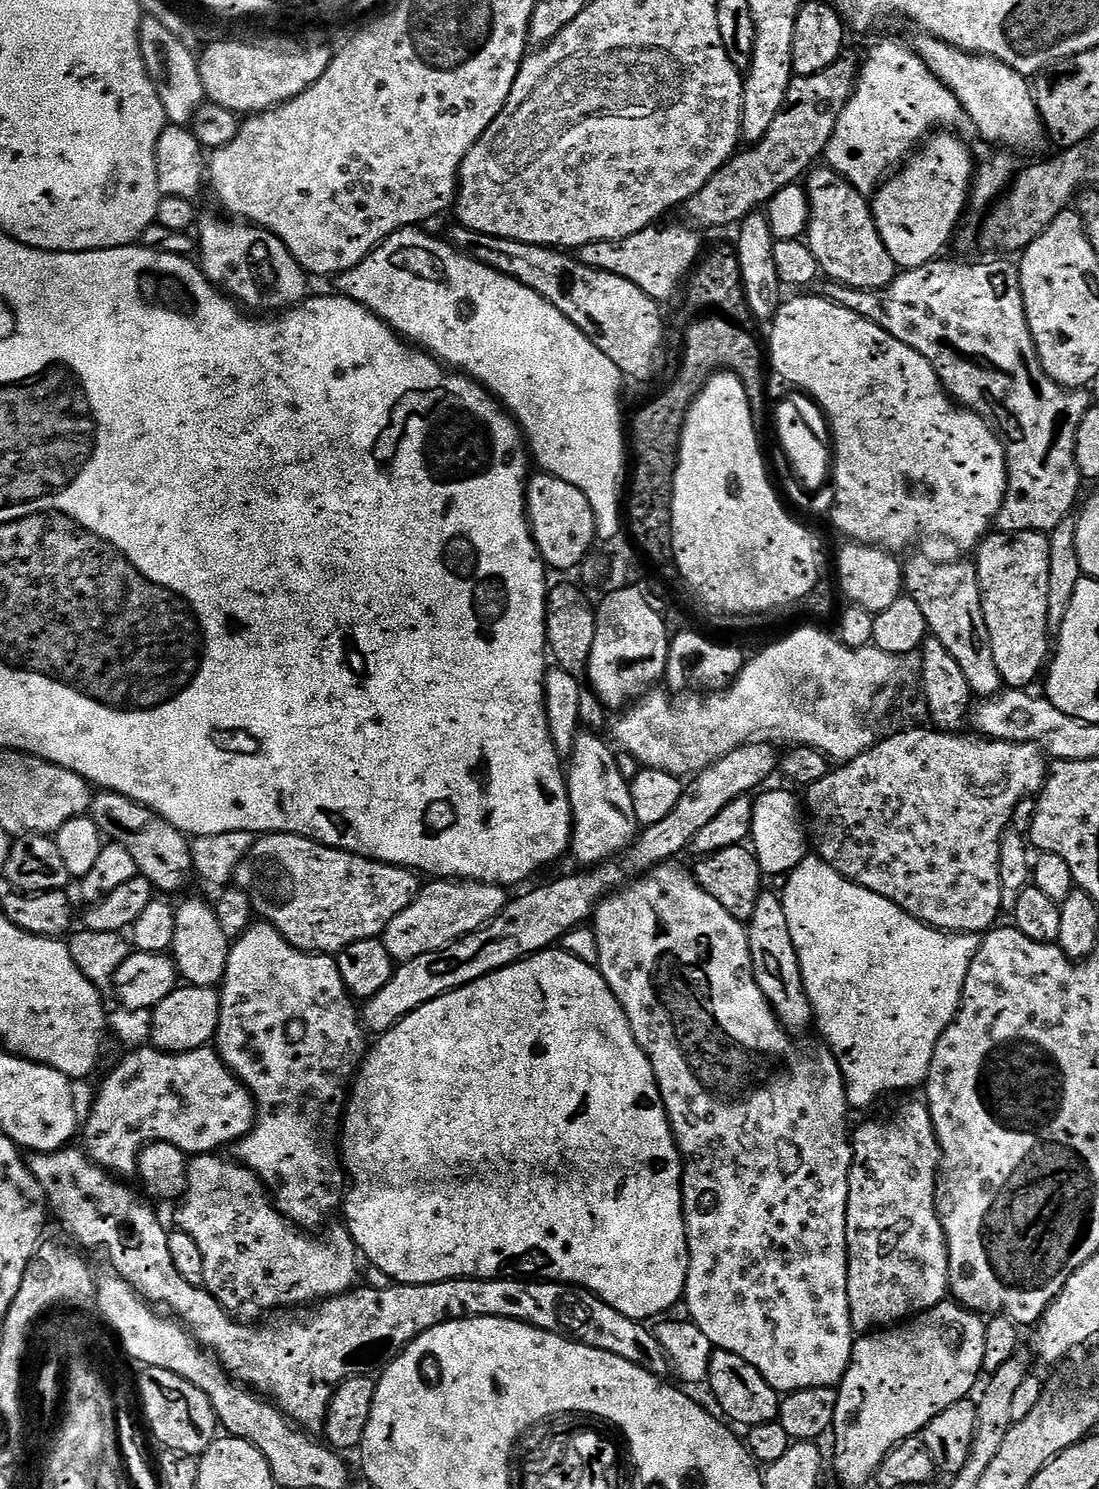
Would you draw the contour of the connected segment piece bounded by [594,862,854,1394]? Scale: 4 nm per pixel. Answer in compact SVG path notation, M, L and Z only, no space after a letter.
M680 862L658 864L654 868L649 868L643 876L631 881L627 886L605 895L604 899L596 905L596 911L594 913L595 920L594 931L598 938L598 958L600 959L598 967L602 975L606 978L610 990L614 994L614 998L618 998L622 1010L626 1010L626 1018L634 1030L634 1038L638 1042L638 1046L642 1046L642 1050L650 1058L650 1062L654 1066L654 1074L660 1087L662 1102L668 1111L668 1121L672 1123L672 1133L676 1135L676 1145L680 1147L680 1155L684 1162L684 1180L680 1185L682 1186L682 1194L684 1195L684 1221L686 1222L688 1253L690 1254L690 1266L688 1267L688 1277L686 1278L683 1298L683 1303L685 1305L688 1304L689 1314L687 1313L687 1315L702 1330L702 1333L706 1334L706 1338L710 1338L713 1349L721 1352L733 1352L734 1354L738 1354L738 1358L746 1358L746 1362L750 1362L750 1366L754 1366L762 1374L762 1378L766 1378L766 1382L770 1382L770 1386L775 1392L787 1394L789 1392L797 1392L798 1390L806 1390L807 1388L836 1388L850 1366L852 1346L854 1343L854 1333L852 1331L852 1323L850 1322L850 1302L848 1301L848 1291L846 1290L846 1282L848 1281L846 1206L848 1205L848 1171L852 1165L852 1145L850 1143L850 1127L848 1128L848 1124L844 1119L850 1115L850 1109L848 1107L846 1086L842 1078L842 1070L838 1066L838 1062L832 1057L831 1052L827 1050L821 1050L816 1057L812 1057L807 1056L796 1045L799 1043L781 1026L774 1014L774 1010L770 1006L770 1002L766 1002L762 990L758 990L758 982L754 978L754 966L750 958L750 942L748 941L747 927L741 921L734 919L730 914L726 914L725 908L715 898L710 898L710 894L706 894L706 890L702 890L702 886L696 881L695 875L689 869L687 872L680 865Z

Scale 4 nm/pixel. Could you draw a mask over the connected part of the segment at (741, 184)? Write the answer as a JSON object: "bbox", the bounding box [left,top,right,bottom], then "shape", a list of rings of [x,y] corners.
{"bbox":[686,55,858,229],"shape":[[[840,55],[834,63],[826,66],[826,70],[818,70],[818,74],[793,75],[786,90],[786,102],[782,102],[782,110],[778,110],[778,118],[774,118],[770,130],[766,130],[764,137],[751,150],[741,151],[722,165],[710,178],[710,182],[706,182],[706,186],[702,186],[702,190],[698,190],[698,194],[688,201],[686,211],[693,220],[693,225],[701,224],[696,225],[701,229],[724,228],[727,224],[739,225],[740,221],[746,219],[754,210],[763,209],[768,201],[774,198],[774,194],[778,194],[778,190],[797,183],[823,157],[834,134],[834,126],[838,126],[838,118],[856,88],[858,60],[848,55]]]}

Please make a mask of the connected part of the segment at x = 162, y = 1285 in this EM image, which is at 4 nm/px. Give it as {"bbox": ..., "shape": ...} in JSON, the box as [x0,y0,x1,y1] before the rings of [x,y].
{"bbox":[26,1146,670,1434],"shape":[[[69,1146],[59,1148],[57,1152],[38,1152],[29,1155],[26,1163],[34,1178],[38,1178],[38,1186],[42,1186],[44,1199],[51,1215],[53,1212],[60,1219],[61,1226],[82,1247],[101,1248],[112,1263],[111,1271],[121,1276],[127,1284],[131,1284],[134,1292],[140,1293],[153,1305],[165,1304],[169,1308],[167,1311],[195,1336],[200,1347],[211,1352],[219,1360],[231,1379],[271,1400],[293,1425],[312,1434],[319,1433],[323,1429],[332,1395],[339,1384],[355,1376],[366,1376],[383,1369],[403,1352],[407,1344],[414,1342],[414,1338],[448,1320],[469,1320],[475,1316],[497,1316],[507,1320],[517,1320],[559,1336],[566,1336],[569,1340],[578,1340],[591,1348],[618,1354],[618,1358],[626,1358],[626,1362],[634,1362],[642,1366],[642,1370],[653,1372],[658,1377],[667,1377],[670,1372],[668,1355],[647,1323],[626,1318],[626,1314],[618,1314],[614,1306],[602,1302],[602,1298],[598,1298],[587,1288],[535,1278],[499,1280],[465,1278],[443,1280],[433,1284],[394,1282],[388,1289],[360,1286],[340,1296],[330,1296],[326,1300],[321,1300],[307,1310],[281,1315],[284,1317],[277,1322],[276,1328],[272,1324],[261,1323],[257,1326],[252,1322],[237,1322],[207,1288],[186,1282],[186,1278],[178,1274],[178,1269],[170,1259],[169,1229],[160,1225],[155,1210],[151,1208],[153,1205],[143,1195],[135,1196],[124,1185],[127,1183],[121,1182],[113,1173],[105,1172],[103,1168],[98,1167],[88,1158],[88,1153],[83,1147]]]}

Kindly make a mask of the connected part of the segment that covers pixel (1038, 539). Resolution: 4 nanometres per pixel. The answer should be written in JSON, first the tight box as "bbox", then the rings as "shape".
{"bbox":[974,531,1050,690],"shape":[[[993,531],[978,545],[974,557],[976,573],[980,579],[982,610],[986,630],[990,630],[990,650],[994,650],[994,666],[998,666],[1001,681],[1009,689],[1024,690],[1036,679],[1041,679],[1050,656],[1050,629],[1046,614],[1046,598],[1050,594],[1050,546],[1048,536],[1042,532]]]}

